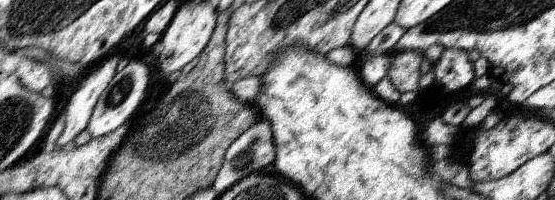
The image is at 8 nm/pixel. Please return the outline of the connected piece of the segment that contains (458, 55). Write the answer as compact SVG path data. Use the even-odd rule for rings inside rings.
M445 48L441 57L432 64L435 79L449 91L456 92L470 87L476 76L474 62L464 49Z

